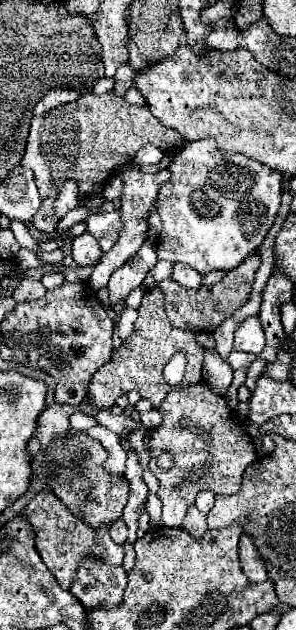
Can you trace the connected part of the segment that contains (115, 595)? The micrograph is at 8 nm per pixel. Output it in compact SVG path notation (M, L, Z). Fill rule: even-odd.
M86 560L78 568L70 592L82 602L86 610L114 608L122 602L128 584L128 574L122 566Z

